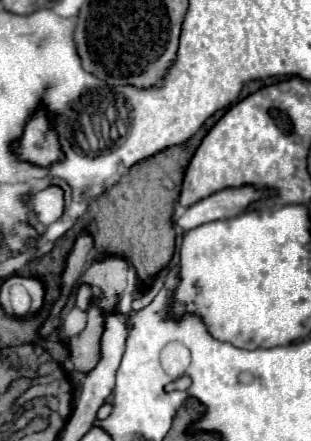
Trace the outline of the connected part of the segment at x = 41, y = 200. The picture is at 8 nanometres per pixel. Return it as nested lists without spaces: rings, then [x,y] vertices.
[[[48,186],[46,190],[32,196],[32,204],[34,204],[34,220],[42,226],[50,226],[62,216],[64,210],[62,190],[56,186]]]

